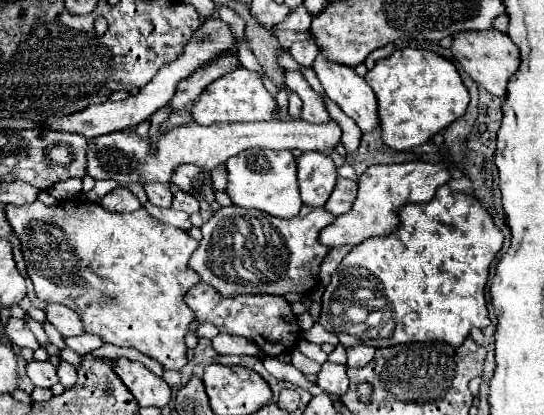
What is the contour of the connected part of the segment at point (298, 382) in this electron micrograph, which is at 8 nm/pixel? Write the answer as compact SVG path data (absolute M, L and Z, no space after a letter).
M265 356L265 358L263 358L263 366L265 366L265 370L267 370L271 376L275 376L277 380L287 380L287 382L293 382L295 386L299 386L299 388L309 390L311 394L319 394L319 390L315 388L315 384L309 382L293 364L283 364L283 362L277 360L277 358Z

